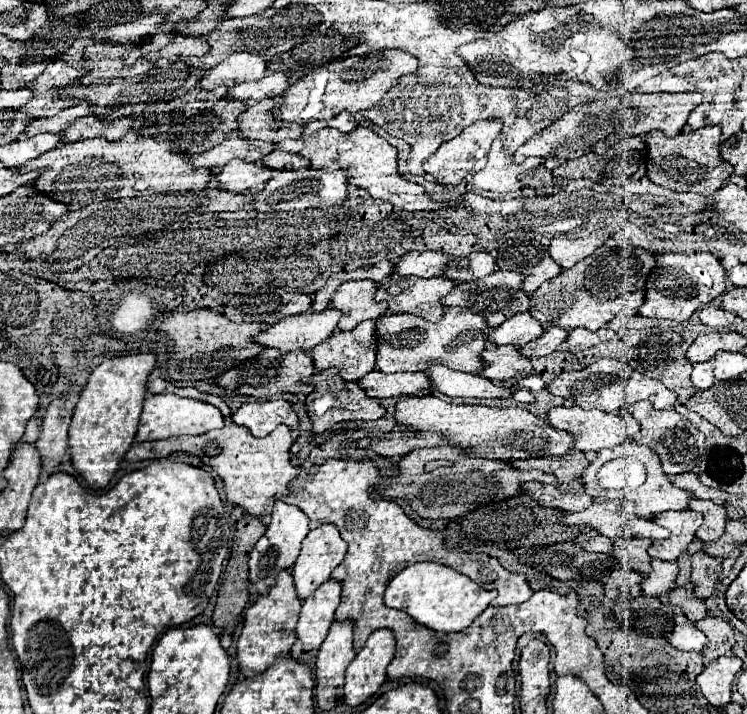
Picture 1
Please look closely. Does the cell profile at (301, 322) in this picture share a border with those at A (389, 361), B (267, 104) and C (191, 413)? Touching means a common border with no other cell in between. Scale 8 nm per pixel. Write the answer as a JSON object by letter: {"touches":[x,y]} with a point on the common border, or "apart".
{"A":"apart","B":"apart","C":"apart"}

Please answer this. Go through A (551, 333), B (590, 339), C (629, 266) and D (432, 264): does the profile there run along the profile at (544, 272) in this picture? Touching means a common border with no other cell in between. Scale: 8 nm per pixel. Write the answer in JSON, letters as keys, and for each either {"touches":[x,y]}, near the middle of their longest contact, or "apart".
{"A":"apart","B":"apart","C":{"touches":[546,281]},"D":"apart"}

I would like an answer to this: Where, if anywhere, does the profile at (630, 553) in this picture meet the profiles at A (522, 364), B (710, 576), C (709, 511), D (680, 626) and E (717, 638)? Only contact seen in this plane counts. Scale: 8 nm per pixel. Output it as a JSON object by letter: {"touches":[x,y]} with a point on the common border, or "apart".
{"A":"apart","B":"apart","C":"apart","D":"apart","E":"apart"}

